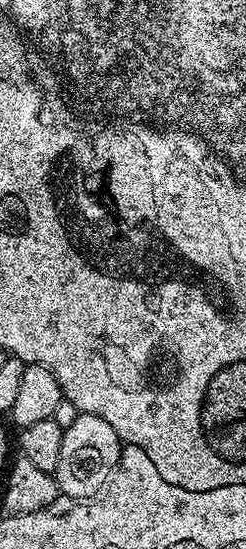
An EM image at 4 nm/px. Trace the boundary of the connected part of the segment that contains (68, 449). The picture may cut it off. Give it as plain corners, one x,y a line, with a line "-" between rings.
78,413
75,423
64,429
63,447
59,451
59,467
56,471
57,488
64,496
78,499
92,499
108,485
116,469
123,442
117,436
115,427
99,415

